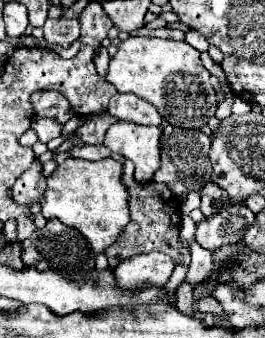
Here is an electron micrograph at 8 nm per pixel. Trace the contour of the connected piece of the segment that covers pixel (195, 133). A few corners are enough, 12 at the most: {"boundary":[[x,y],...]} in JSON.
{"boundary":[[163,126],[155,182],[175,196],[211,178],[211,140]]}

